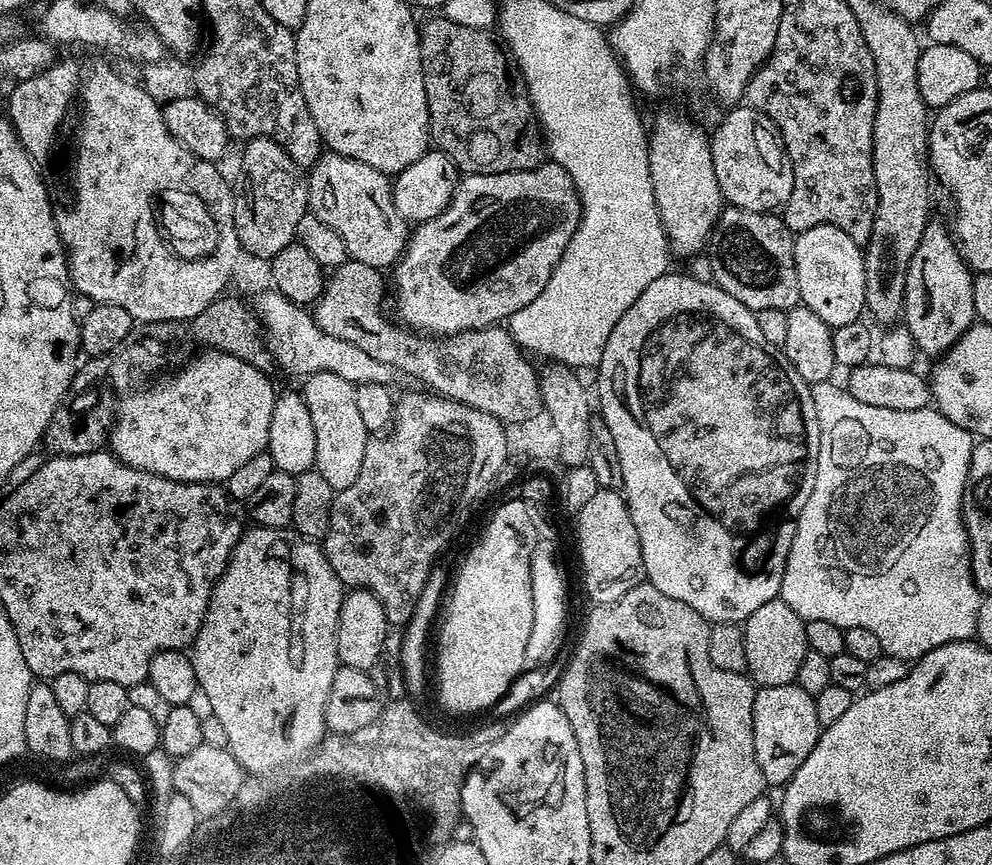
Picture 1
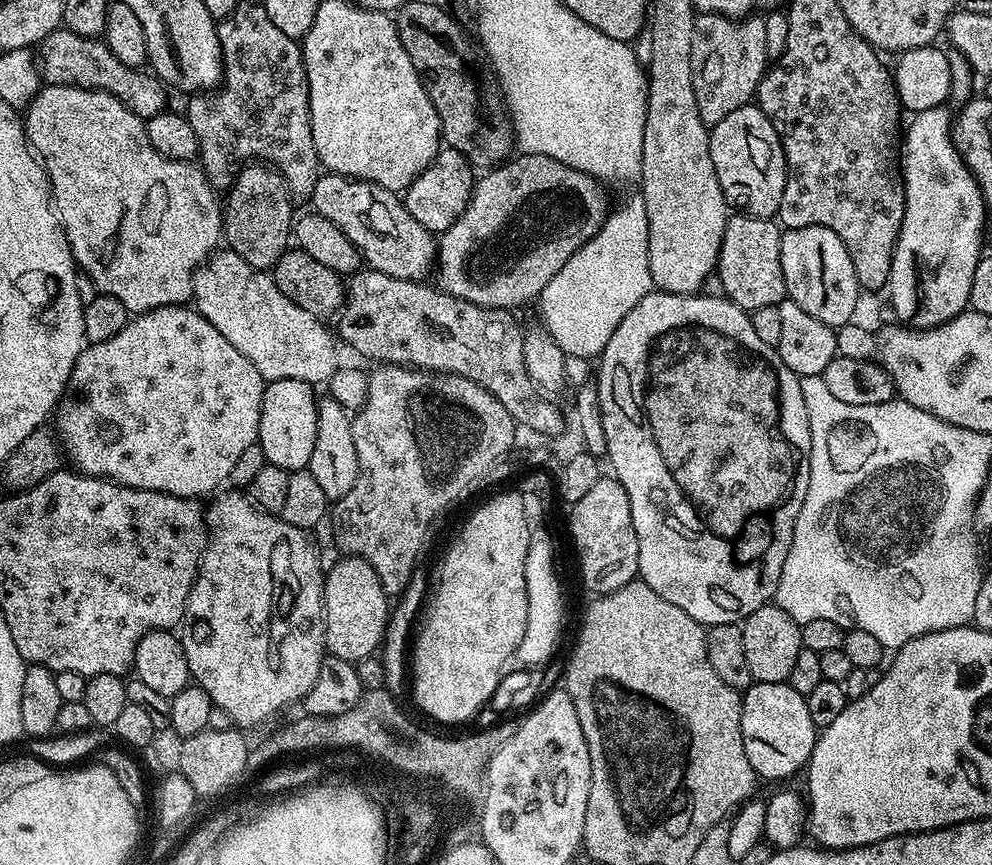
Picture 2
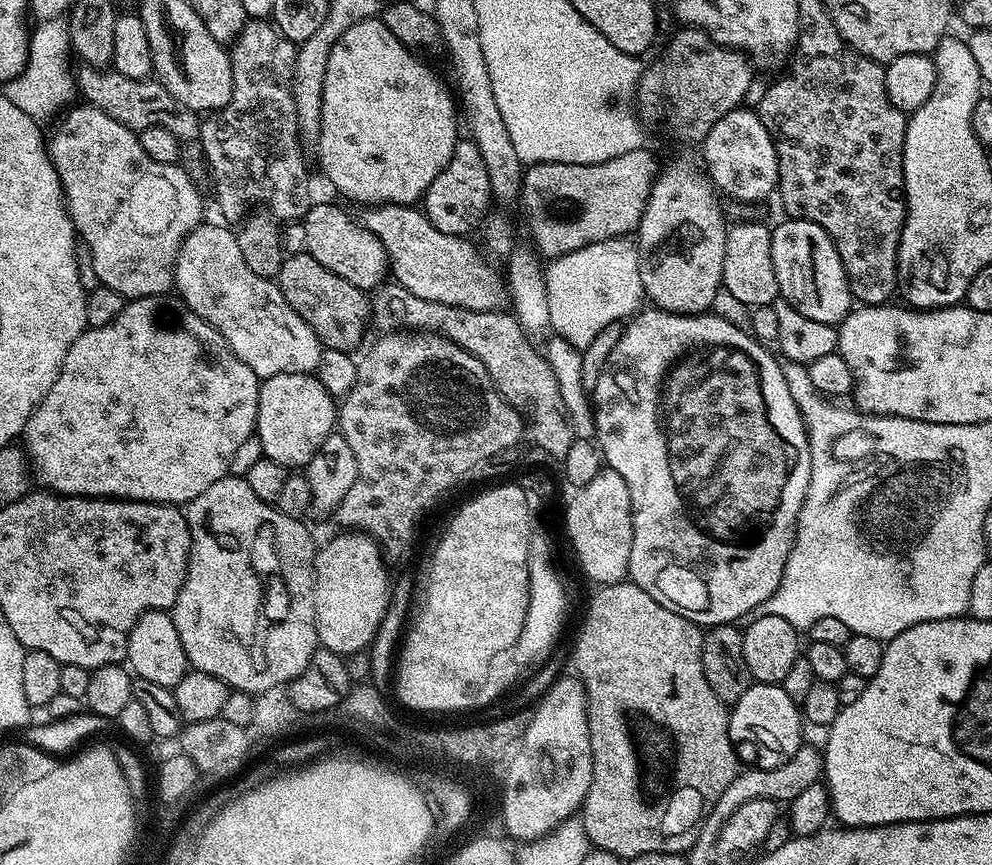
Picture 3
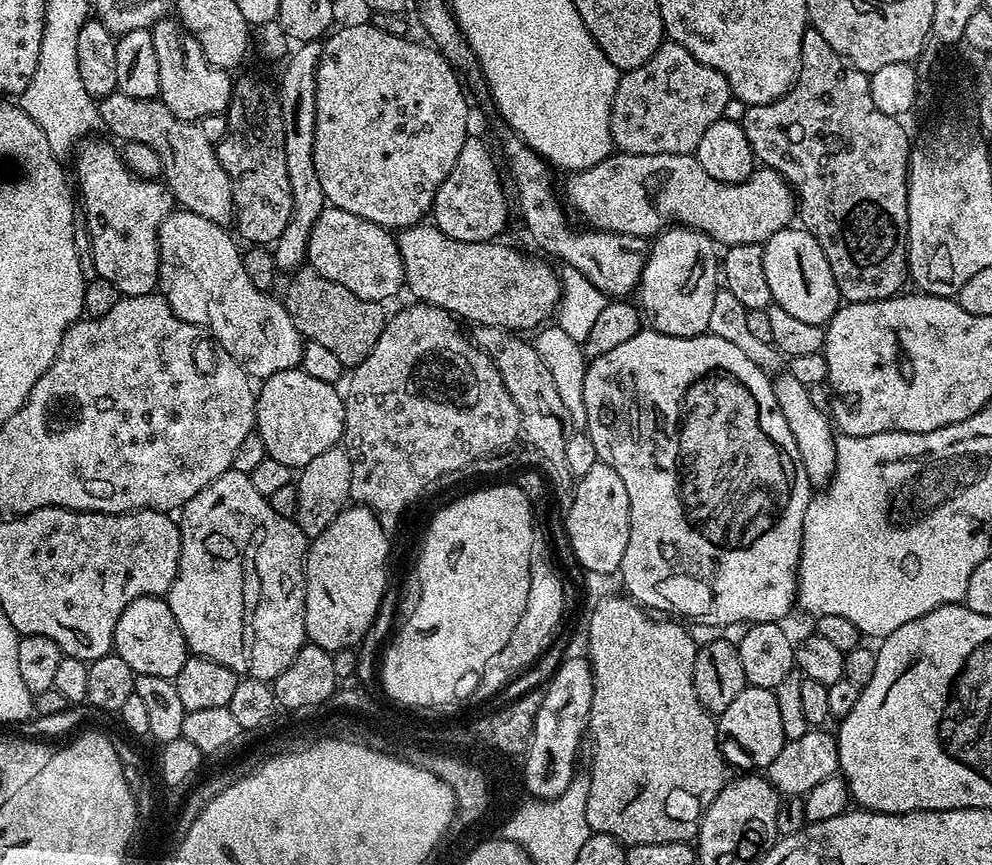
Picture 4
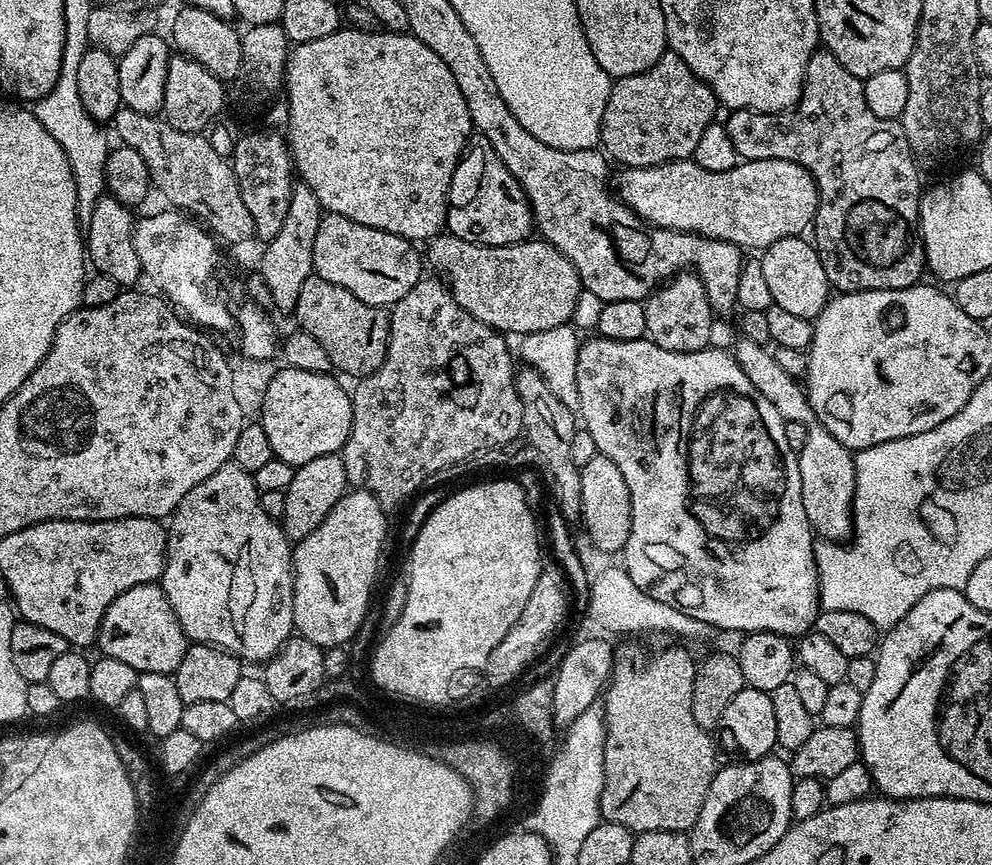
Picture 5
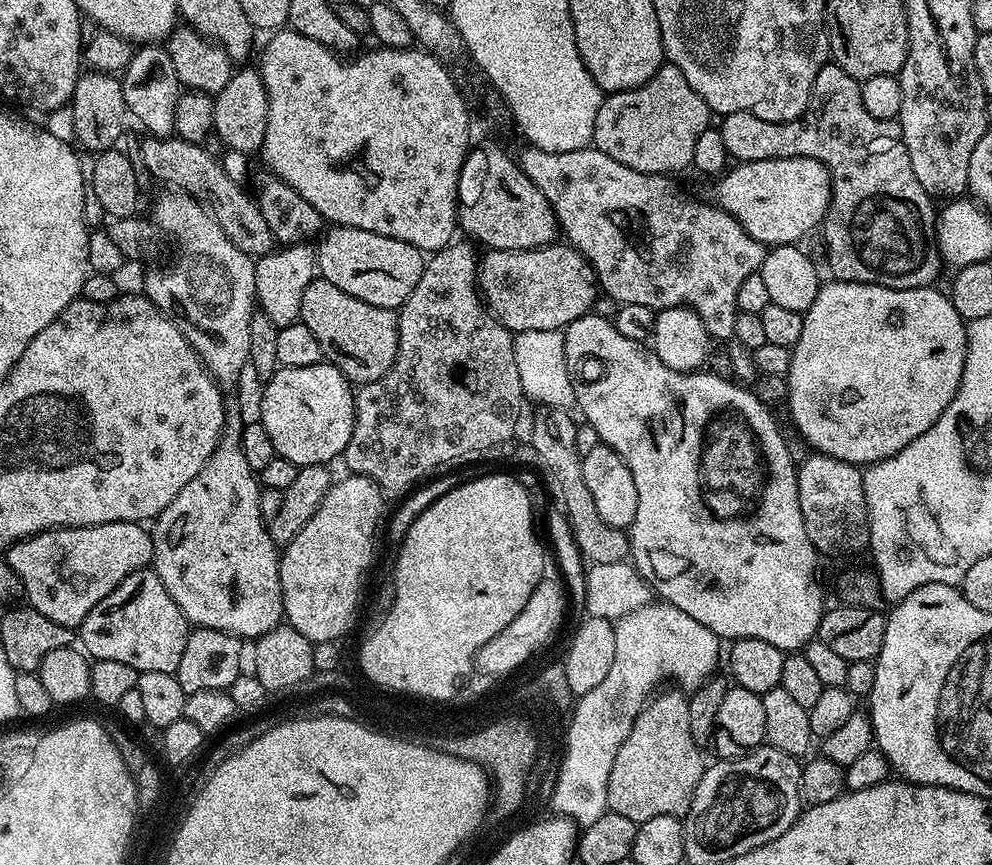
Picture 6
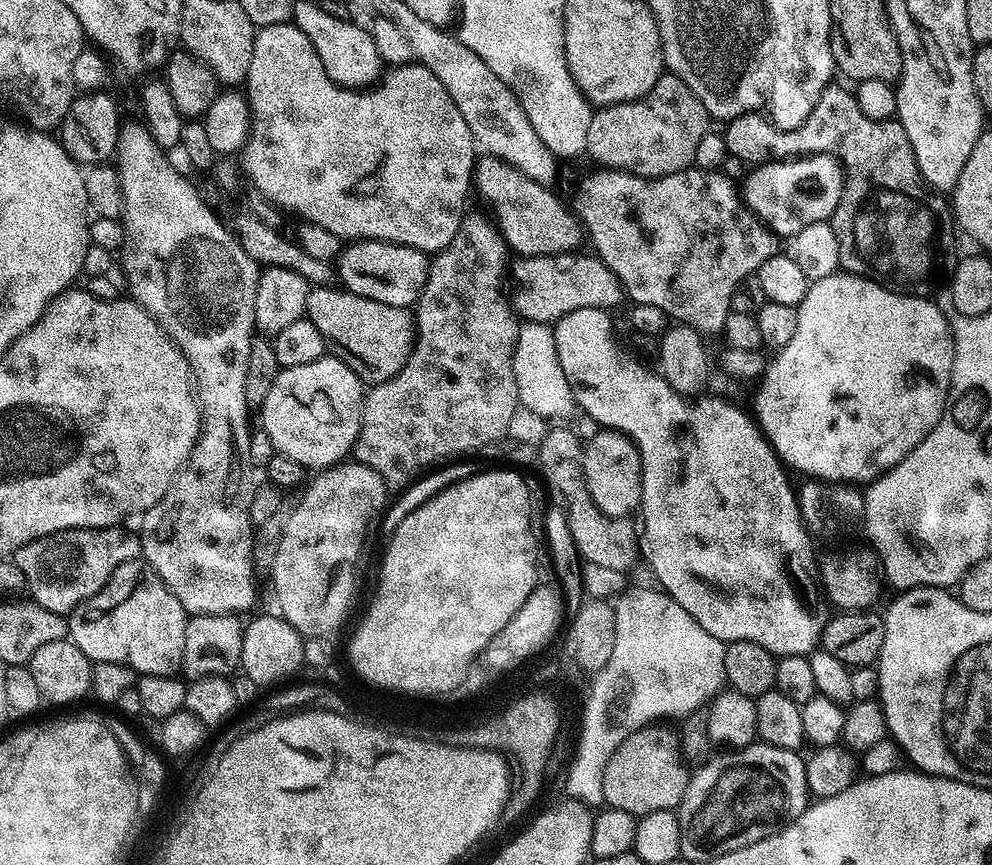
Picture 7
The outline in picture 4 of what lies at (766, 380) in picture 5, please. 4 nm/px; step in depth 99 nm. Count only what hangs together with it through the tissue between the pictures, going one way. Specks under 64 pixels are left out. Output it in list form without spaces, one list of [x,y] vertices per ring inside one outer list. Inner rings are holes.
[[[788,370],[781,371],[775,377],[774,387],[778,398],[778,408],[782,410],[782,418],[786,418],[786,426],[790,426],[790,434],[794,434],[794,442],[798,442],[798,454],[802,458],[802,466],[808,475],[809,485],[827,485],[836,473],[836,438],[833,421],[829,413],[816,405],[810,388],[794,378]]]

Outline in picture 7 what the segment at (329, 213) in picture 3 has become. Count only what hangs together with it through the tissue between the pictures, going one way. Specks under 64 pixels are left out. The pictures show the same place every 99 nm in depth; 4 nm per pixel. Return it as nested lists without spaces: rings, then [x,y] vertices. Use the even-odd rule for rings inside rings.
[[[357,240],[349,243],[341,251],[338,261],[338,280],[347,291],[358,294],[374,302],[386,302],[386,306],[398,306],[411,309],[419,300],[422,290],[426,286],[430,256],[427,252],[419,252],[417,248],[391,244],[385,240]]]

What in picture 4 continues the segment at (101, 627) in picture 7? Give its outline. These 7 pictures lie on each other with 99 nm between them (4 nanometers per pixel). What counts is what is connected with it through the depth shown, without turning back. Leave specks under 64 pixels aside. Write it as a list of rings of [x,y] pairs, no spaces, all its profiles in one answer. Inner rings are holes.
[[[139,596],[126,606],[126,610],[122,610],[122,614],[114,626],[112,647],[115,655],[120,656],[122,662],[126,662],[126,666],[130,666],[130,670],[137,676],[157,676],[171,681],[175,681],[182,666],[186,666],[190,655],[188,643],[182,634],[182,626],[178,626],[178,621],[174,619],[167,599],[158,596]]]

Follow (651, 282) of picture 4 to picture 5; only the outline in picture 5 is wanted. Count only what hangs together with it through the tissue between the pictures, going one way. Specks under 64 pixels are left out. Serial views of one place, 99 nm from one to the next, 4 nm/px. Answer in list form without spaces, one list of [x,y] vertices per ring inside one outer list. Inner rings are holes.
[[[691,270],[677,272],[671,280],[660,285],[644,304],[646,310],[647,339],[653,340],[662,350],[671,352],[697,352],[710,345],[710,326],[714,313],[706,286]]]

